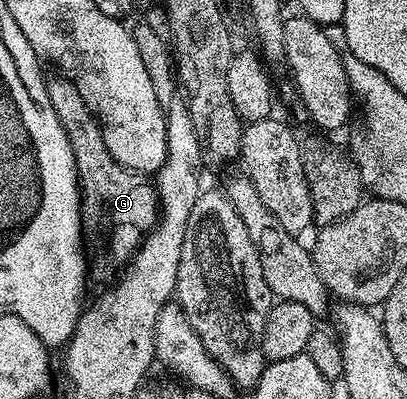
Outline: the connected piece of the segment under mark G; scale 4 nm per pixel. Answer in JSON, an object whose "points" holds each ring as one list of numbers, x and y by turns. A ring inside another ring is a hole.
{"points":[[53,77,46,78,46,91,48,92,48,100,52,104,52,108,56,108,56,116,72,144,72,152,78,165,78,180,85,225,89,229,90,226,94,229,94,234,98,237,98,242,102,245,107,260,112,265,118,266,117,268,125,267,133,258,139,246,142,245,143,238,158,224,160,207,155,183,147,175,138,174,134,170,124,168,110,155,102,139,102,127,98,125,98,119,90,113,90,110,84,104,84,100,80,100,80,92,76,92,74,85,66,78]]}

